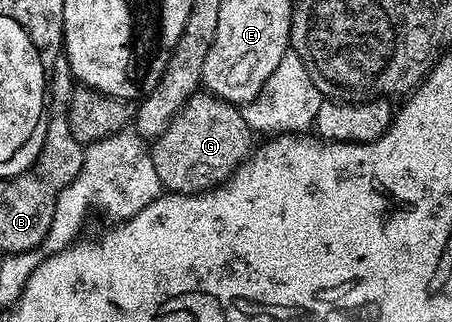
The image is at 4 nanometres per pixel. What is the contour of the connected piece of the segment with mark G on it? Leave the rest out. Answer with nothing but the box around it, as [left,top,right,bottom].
[149,90,253,196]

